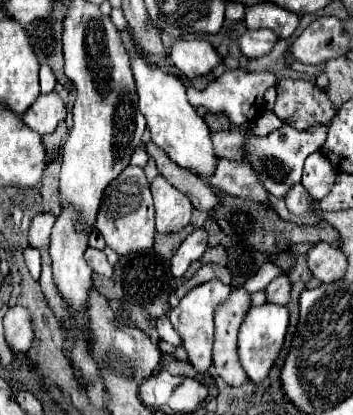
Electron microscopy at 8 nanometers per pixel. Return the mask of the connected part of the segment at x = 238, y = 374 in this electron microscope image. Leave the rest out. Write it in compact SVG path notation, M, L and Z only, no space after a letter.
M239 287L229 293L229 299L215 311L215 343L213 343L213 365L217 375L229 385L241 385L245 371L237 357L237 333L243 317L251 307L249 293Z

